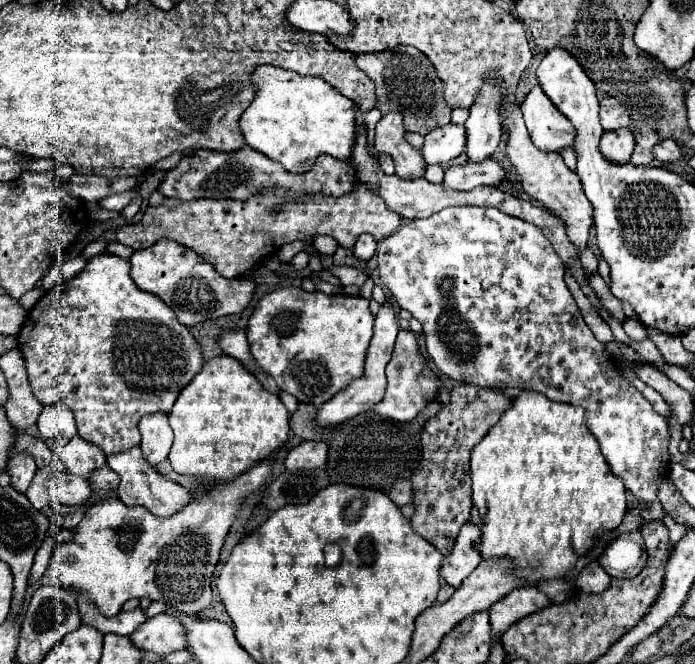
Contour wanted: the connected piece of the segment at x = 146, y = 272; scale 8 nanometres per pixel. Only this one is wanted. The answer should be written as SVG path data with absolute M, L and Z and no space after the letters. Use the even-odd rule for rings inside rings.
M158 240L158 244L152 244L150 248L136 250L130 256L130 264L130 276L136 286L164 300L186 326L196 326L206 320L242 312L250 304L256 290L254 282L222 278L202 256L174 240Z

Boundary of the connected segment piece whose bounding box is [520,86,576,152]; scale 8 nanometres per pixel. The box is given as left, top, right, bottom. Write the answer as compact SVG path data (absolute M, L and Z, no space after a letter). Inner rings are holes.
M540 86L526 96L520 110L536 148L544 152L562 152L564 148L574 148L574 124L570 124L570 120L566 120L566 116L562 116L562 112L558 112L550 100L546 100Z

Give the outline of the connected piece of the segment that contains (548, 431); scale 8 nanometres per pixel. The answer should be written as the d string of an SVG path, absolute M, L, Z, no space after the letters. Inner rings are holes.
M522 392L500 422L490 428L472 450L472 504L484 526L480 536L482 560L510 558L518 578L540 584L550 578L566 578L580 556L592 550L594 542L608 530L620 526L626 514L626 490L606 464L596 438L584 424L580 406L546 400L536 392Z

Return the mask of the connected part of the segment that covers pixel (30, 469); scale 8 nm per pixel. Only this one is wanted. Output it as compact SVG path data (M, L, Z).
M20 452L18 456L12 456L8 464L8 474L12 478L12 486L18 492L26 492L34 474L36 474L36 464L32 456L26 456L26 452Z

